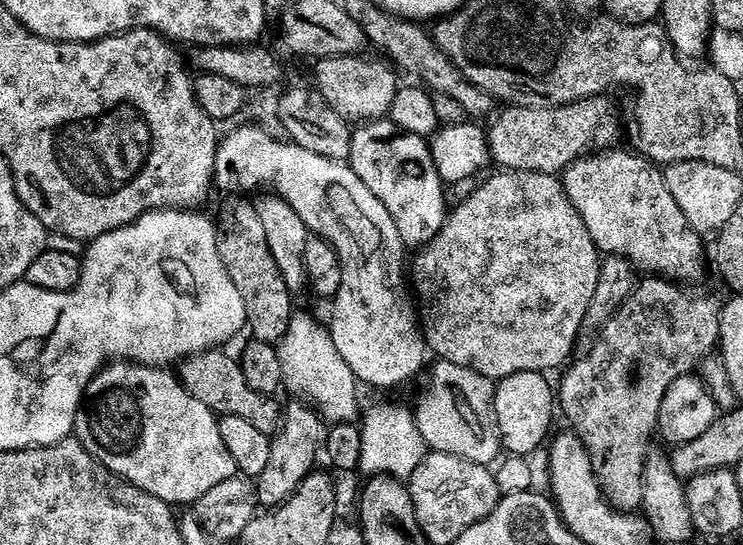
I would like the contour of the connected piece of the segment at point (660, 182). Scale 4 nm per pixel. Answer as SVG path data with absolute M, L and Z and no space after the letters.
M608 150L603 154L593 154L583 160L569 164L562 176L562 183L570 202L578 210L590 238L594 238L596 247L608 256L623 256L632 263L640 274L651 274L671 282L689 286L704 276L705 241L687 224L686 215L664 181L664 173L651 160L639 155L631 156L621 150Z

